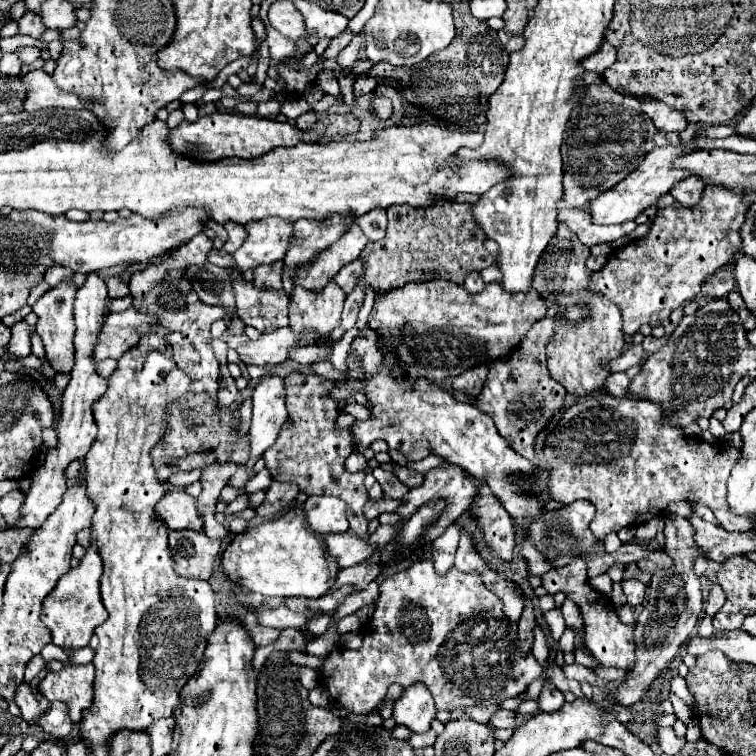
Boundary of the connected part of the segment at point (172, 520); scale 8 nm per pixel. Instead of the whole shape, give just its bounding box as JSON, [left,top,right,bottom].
[156,491,202,531]

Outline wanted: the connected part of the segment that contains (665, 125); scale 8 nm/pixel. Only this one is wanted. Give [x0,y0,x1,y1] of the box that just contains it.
[642,101,686,131]

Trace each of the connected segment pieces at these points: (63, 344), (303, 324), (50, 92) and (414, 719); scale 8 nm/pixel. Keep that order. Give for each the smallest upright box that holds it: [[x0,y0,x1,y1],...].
[[32,281,76,373],[290,281,344,349],[20,69,84,111],[392,685,436,733]]

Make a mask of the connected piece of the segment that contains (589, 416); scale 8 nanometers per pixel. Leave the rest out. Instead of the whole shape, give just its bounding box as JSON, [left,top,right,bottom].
[544,393,752,539]

